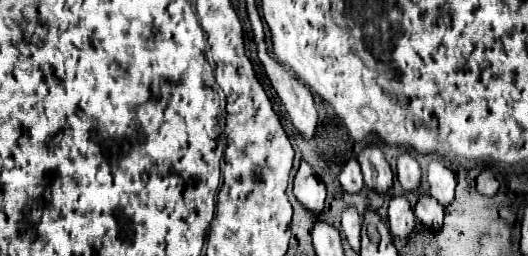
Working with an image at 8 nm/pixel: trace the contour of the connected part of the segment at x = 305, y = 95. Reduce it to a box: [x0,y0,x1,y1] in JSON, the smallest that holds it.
[252,19,318,141]

